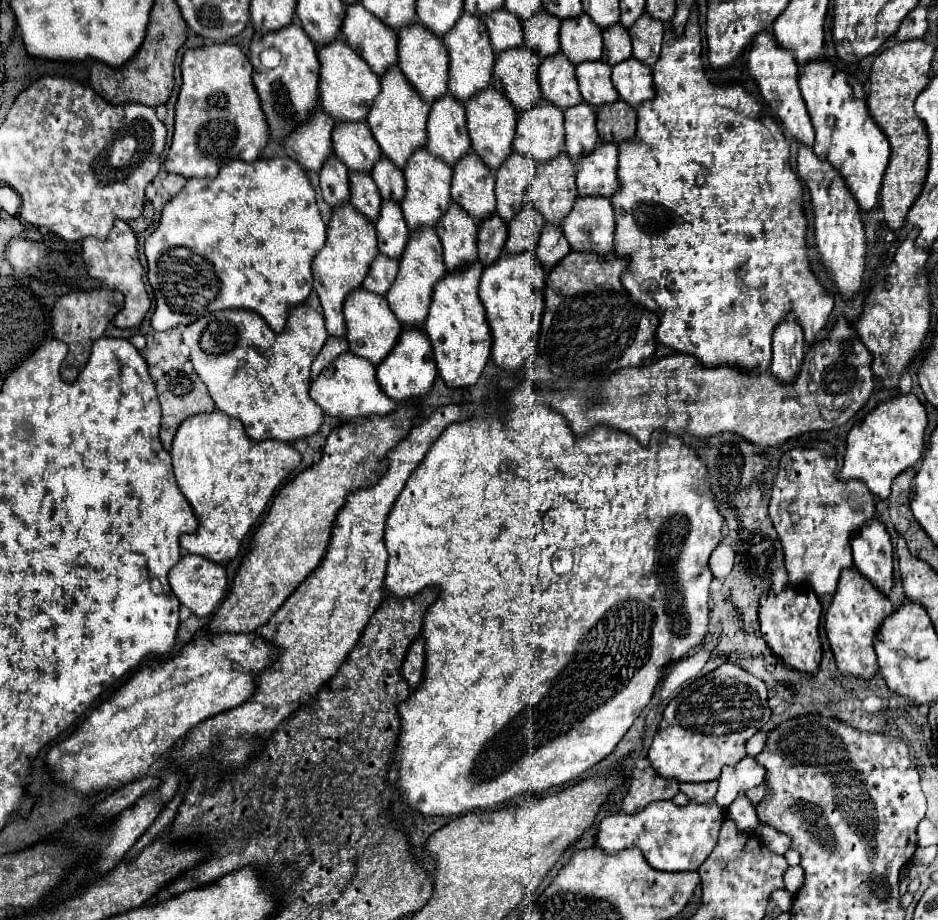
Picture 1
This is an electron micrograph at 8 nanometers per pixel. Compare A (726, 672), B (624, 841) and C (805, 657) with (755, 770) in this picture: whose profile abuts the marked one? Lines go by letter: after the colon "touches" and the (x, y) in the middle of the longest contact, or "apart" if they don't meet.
A: touches (730, 765)
B: touches (719, 805)
C: apart

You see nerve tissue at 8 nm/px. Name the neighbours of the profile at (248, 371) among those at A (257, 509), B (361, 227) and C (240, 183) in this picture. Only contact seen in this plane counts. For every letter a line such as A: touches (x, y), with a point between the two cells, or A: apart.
A: touches (246, 433)
B: touches (324, 323)
C: touches (248, 310)

